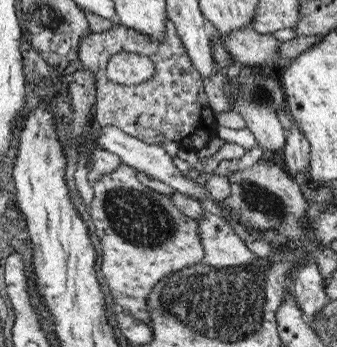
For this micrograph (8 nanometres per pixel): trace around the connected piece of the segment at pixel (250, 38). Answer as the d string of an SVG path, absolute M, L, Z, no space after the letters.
M241 28L220 35L220 41L233 60L240 62L245 67L268 63L281 68L284 64L277 56L278 46L282 42L275 40L272 35L257 33L252 28Z

